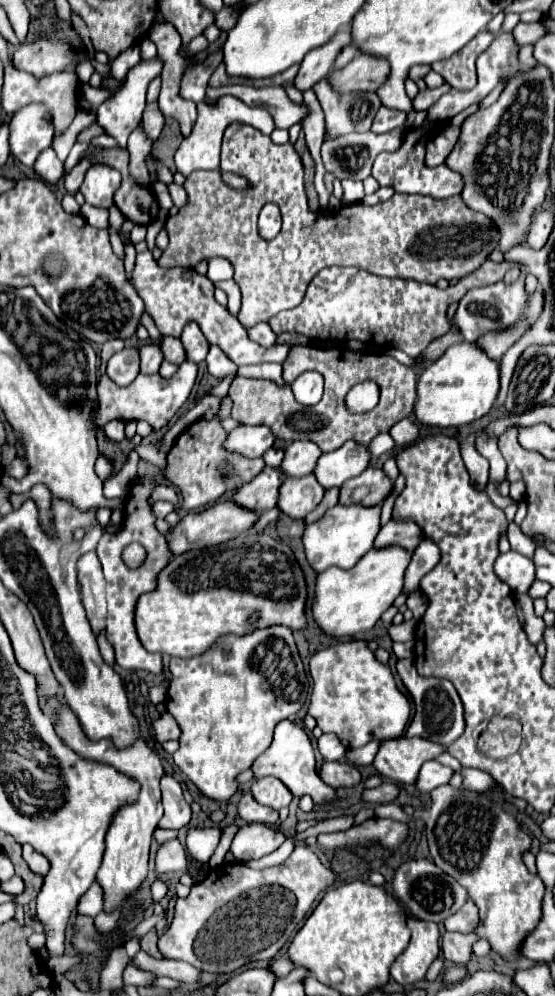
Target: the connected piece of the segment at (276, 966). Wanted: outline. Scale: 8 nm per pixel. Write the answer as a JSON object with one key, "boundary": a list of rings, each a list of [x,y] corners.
{"boundary":[[[283,956],[283,958],[275,958],[269,968],[277,974],[277,978],[283,978],[285,974],[289,974],[295,968],[295,964],[291,964],[291,960],[287,956]]]}

